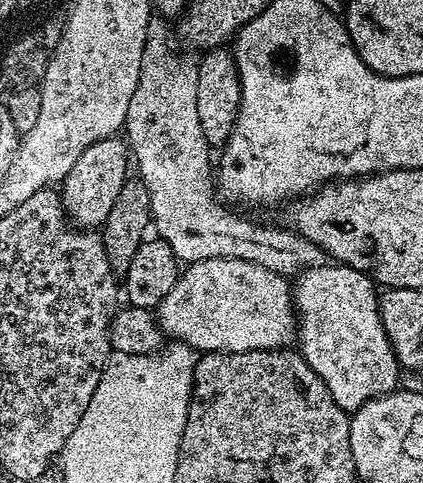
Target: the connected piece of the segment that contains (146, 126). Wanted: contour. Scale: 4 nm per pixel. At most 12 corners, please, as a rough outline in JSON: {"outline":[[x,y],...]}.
{"outline":[[145,51],[123,131],[155,235],[185,265],[325,263],[216,204],[197,57]]}

